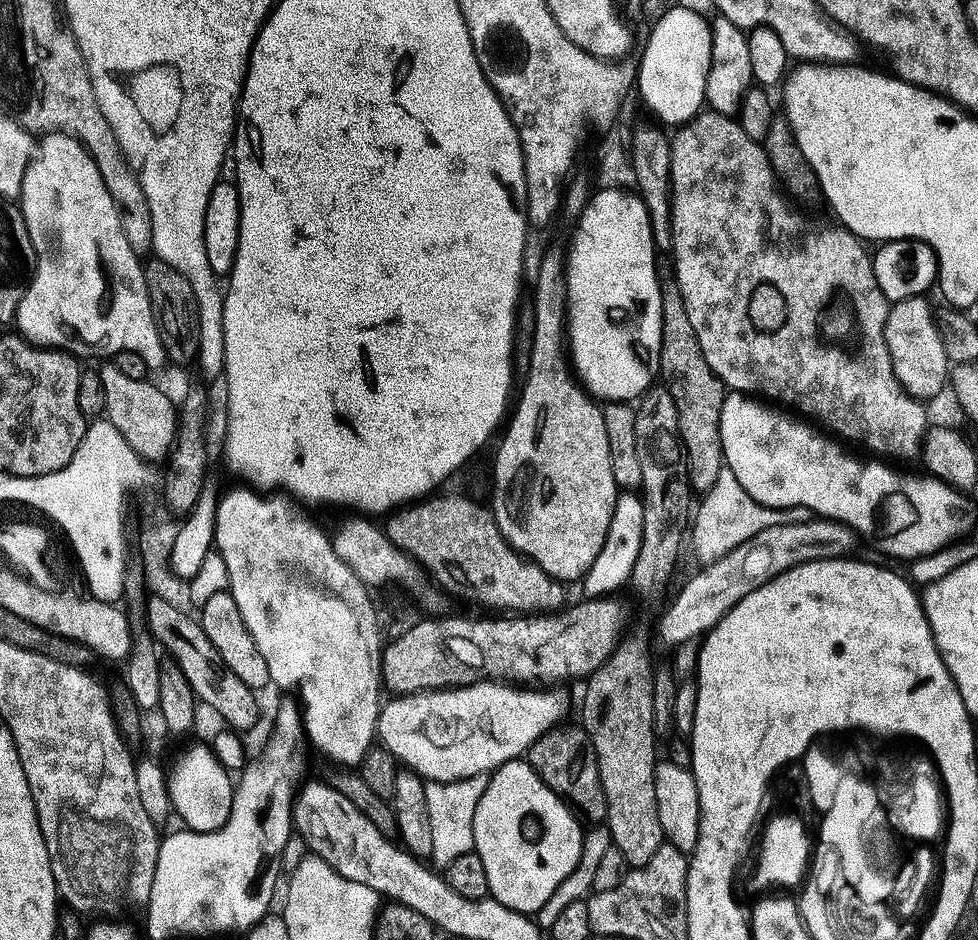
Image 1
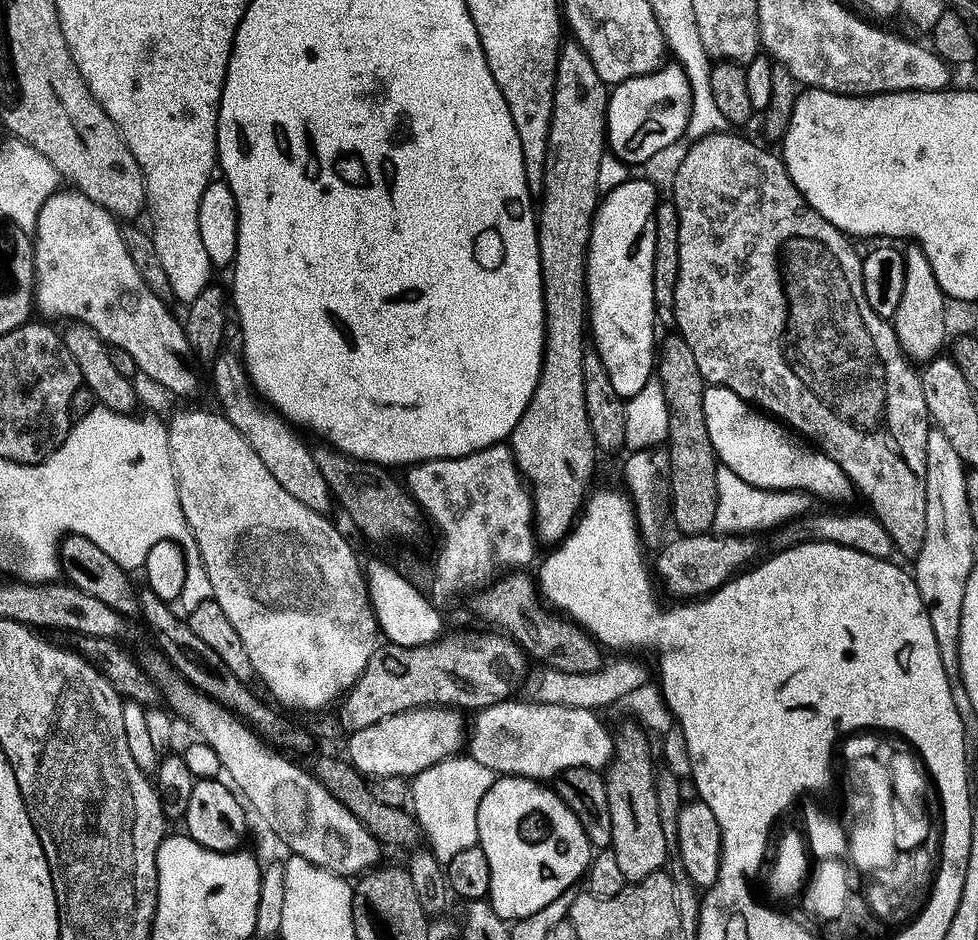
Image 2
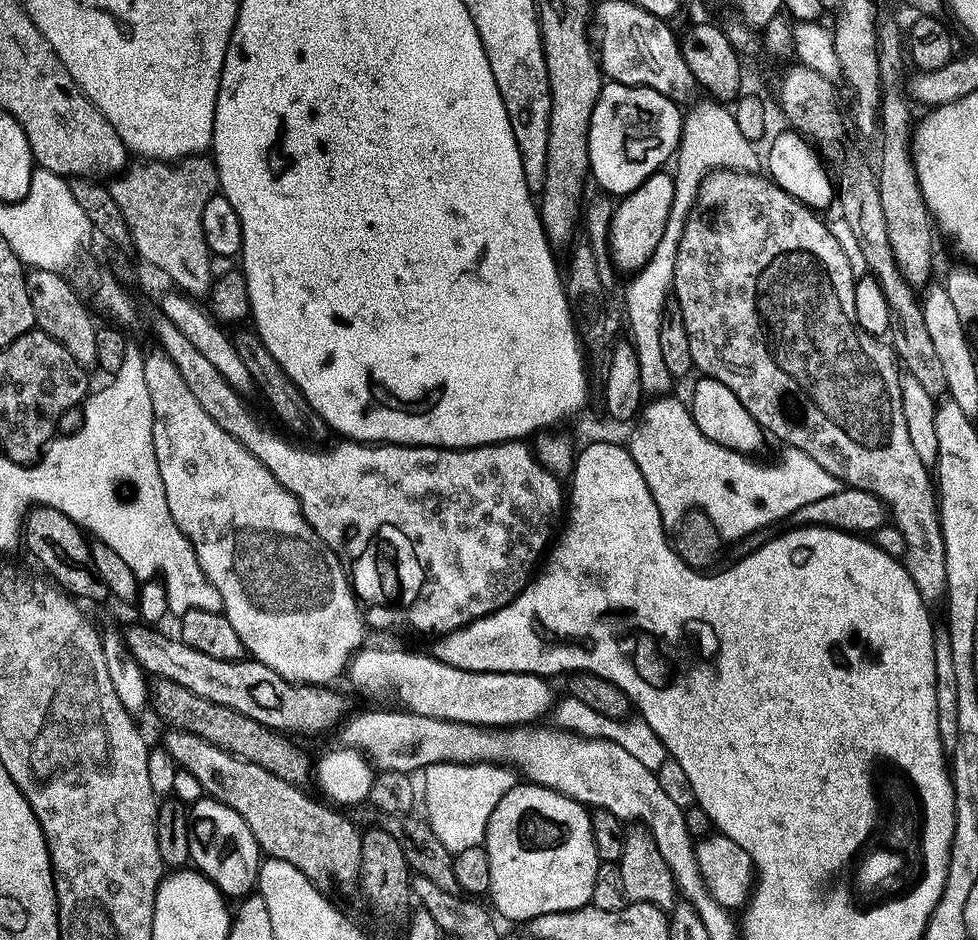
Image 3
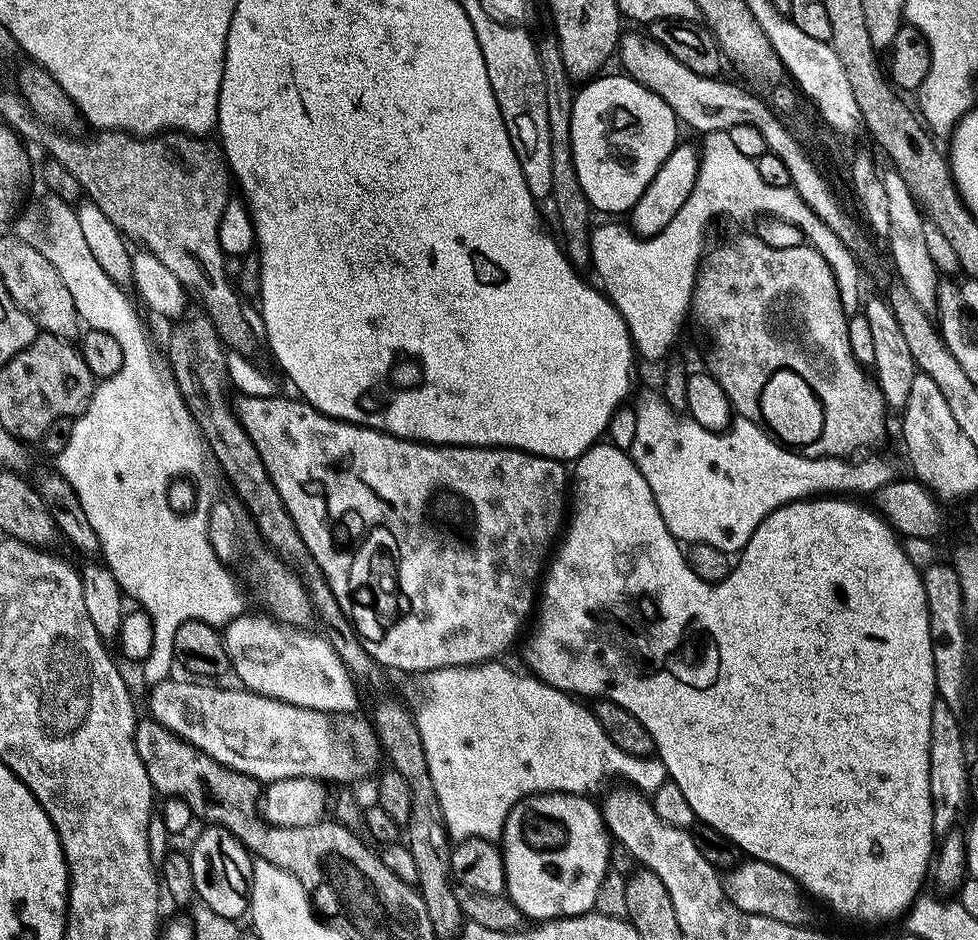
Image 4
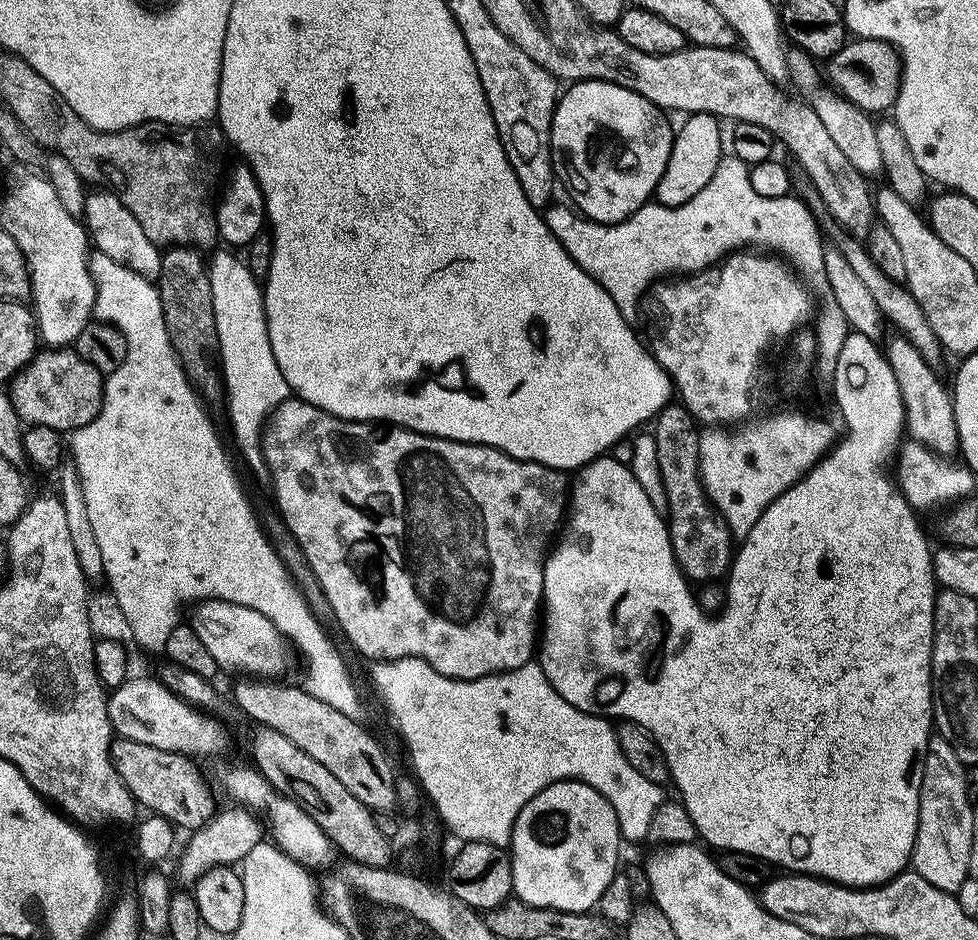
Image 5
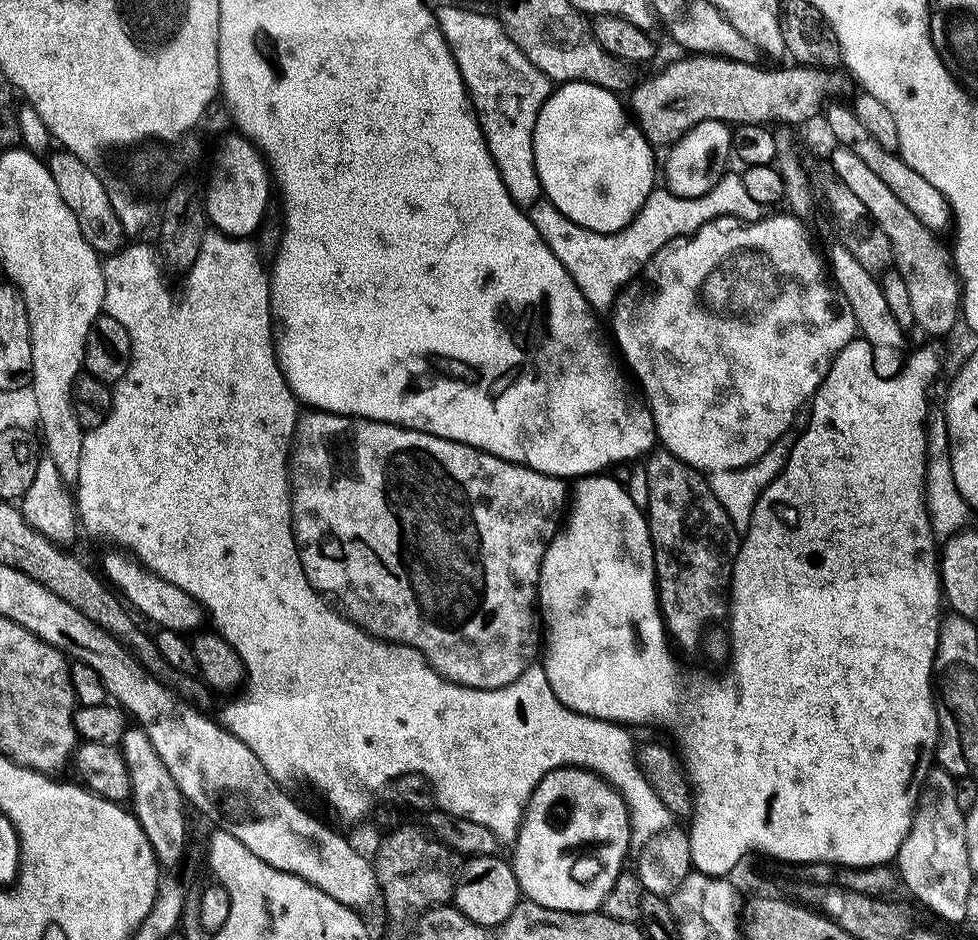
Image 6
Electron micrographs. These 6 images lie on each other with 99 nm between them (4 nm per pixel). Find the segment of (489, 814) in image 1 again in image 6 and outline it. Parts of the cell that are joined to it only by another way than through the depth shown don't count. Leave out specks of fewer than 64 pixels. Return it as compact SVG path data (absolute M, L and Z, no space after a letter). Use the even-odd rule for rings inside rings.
M559 768L538 786L520 825L520 837L514 845L514 867L521 893L538 906L546 906L550 910L601 911L610 890L614 890L614 882L618 882L621 872L625 871L624 860L629 859L631 833L632 815L615 788L585 768Z

